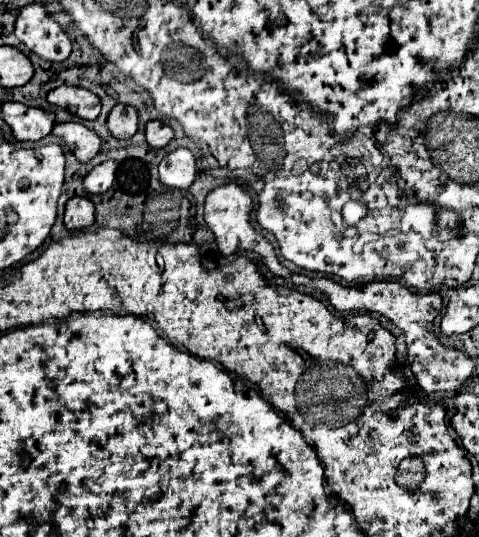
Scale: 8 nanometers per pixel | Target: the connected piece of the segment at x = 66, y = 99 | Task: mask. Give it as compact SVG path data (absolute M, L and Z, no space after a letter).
M59 86L49 92L47 100L53 106L61 106L83 120L95 120L101 112L99 96L79 86Z

